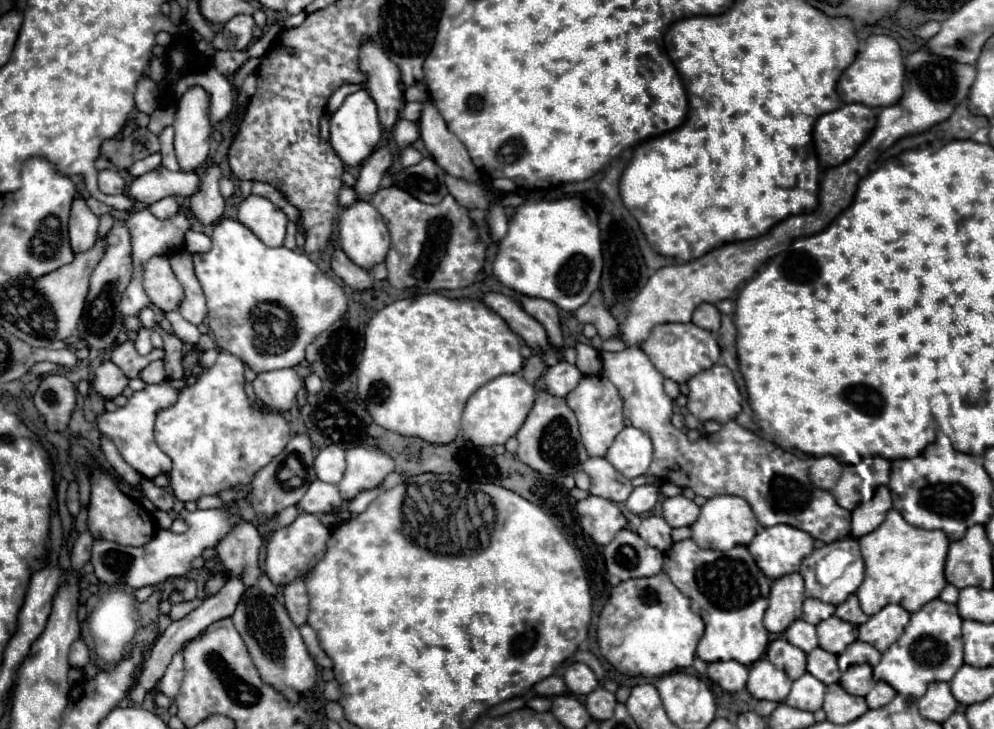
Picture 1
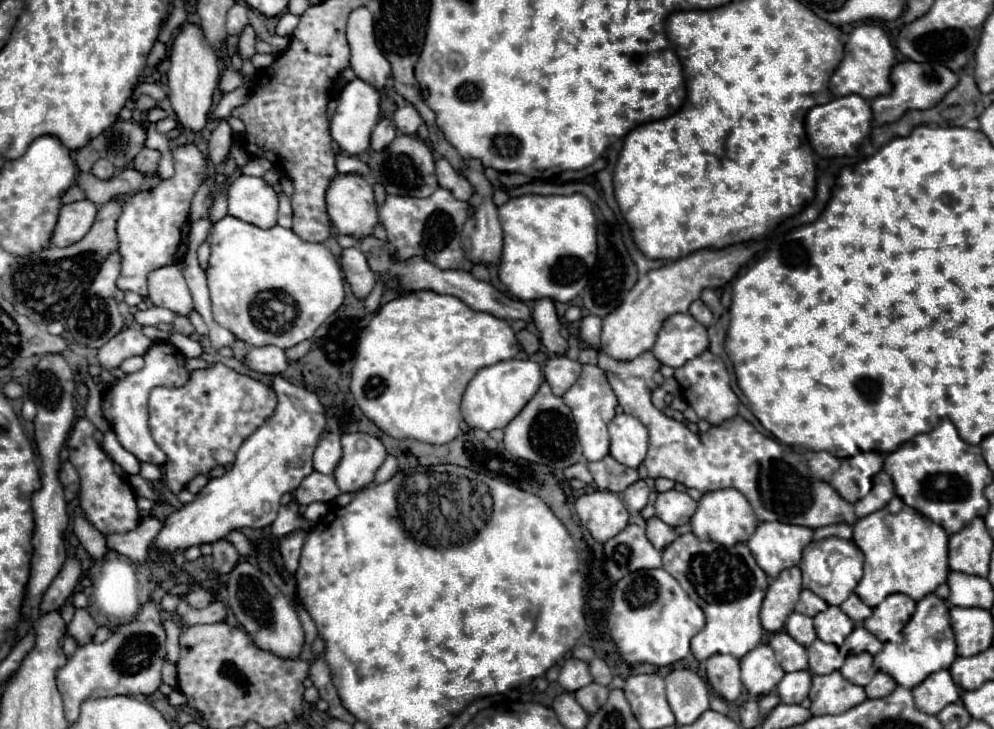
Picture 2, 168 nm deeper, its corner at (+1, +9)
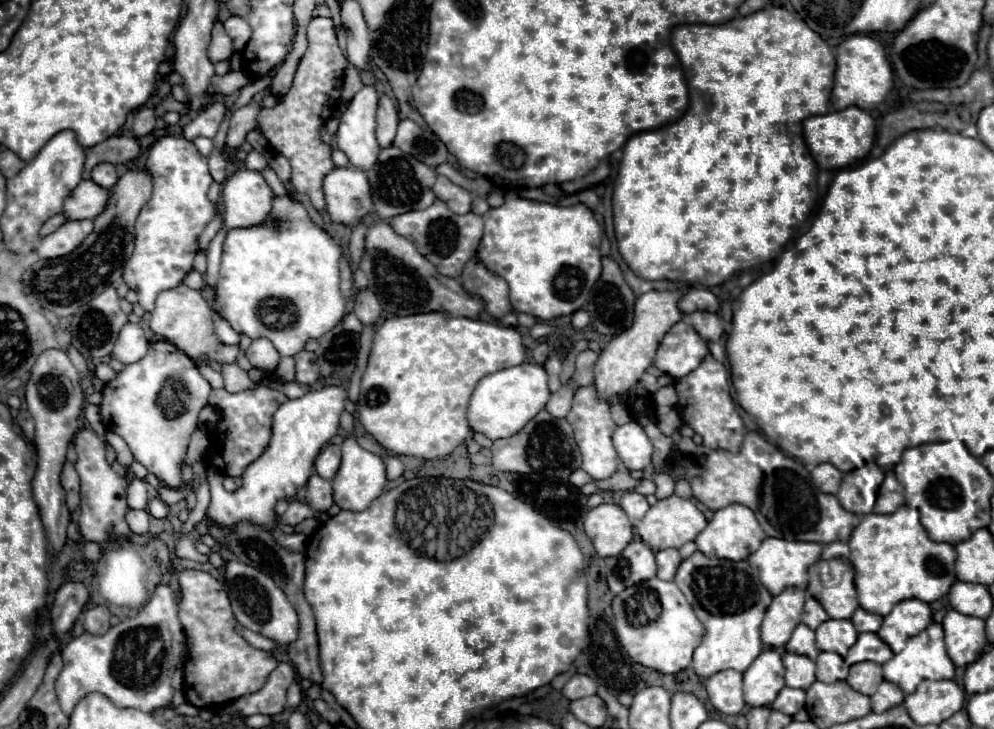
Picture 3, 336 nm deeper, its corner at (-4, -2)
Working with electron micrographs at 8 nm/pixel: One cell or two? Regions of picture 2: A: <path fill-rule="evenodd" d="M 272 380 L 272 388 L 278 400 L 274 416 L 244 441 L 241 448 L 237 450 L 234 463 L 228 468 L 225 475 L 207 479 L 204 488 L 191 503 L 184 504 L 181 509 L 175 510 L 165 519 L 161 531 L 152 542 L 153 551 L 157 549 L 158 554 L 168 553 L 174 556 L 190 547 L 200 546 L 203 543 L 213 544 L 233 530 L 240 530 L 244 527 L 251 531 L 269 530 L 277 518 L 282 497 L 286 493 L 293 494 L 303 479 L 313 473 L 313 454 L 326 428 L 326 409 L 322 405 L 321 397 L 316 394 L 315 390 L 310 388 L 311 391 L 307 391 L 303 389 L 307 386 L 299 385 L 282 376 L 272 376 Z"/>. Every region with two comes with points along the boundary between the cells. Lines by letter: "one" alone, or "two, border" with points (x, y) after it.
A: one

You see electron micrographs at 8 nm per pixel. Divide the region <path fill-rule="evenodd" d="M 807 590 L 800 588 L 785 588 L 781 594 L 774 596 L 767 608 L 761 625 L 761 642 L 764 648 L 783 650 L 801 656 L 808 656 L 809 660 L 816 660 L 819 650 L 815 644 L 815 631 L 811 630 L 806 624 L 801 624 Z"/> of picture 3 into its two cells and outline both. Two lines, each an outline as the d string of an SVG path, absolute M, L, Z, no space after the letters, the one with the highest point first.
M790 587L772 598L760 628L764 648L784 650L792 632L801 624L807 595L807 590Z
M798 624L792 632L792 637L785 644L783 652L788 652L801 656L808 656L809 660L816 660L819 650L815 644L815 631L806 624Z

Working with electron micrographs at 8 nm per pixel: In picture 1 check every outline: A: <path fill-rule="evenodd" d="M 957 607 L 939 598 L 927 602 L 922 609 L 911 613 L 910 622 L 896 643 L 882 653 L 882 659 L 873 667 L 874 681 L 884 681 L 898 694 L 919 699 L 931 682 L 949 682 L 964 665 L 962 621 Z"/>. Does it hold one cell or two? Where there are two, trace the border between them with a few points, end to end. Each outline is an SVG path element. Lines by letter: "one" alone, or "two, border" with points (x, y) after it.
A: one

